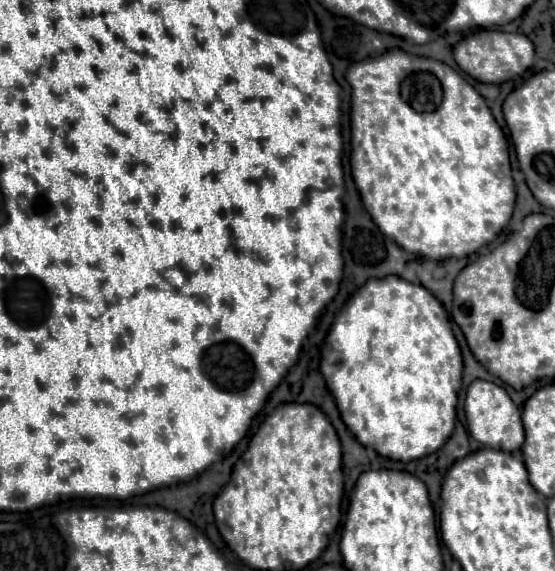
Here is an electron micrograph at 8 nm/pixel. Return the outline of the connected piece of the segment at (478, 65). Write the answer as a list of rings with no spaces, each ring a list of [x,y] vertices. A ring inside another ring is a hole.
[[[478,31],[474,35],[468,35],[454,47],[454,59],[464,73],[482,83],[504,83],[522,75],[526,69],[532,67],[534,45],[526,35],[520,33]]]

